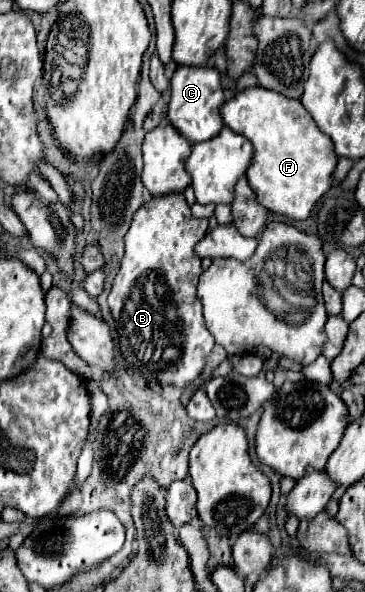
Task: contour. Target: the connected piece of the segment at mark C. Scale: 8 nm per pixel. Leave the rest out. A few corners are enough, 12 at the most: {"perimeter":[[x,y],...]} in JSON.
{"perimeter":[[177,68],[169,122],[191,142],[223,128],[217,68]]}

